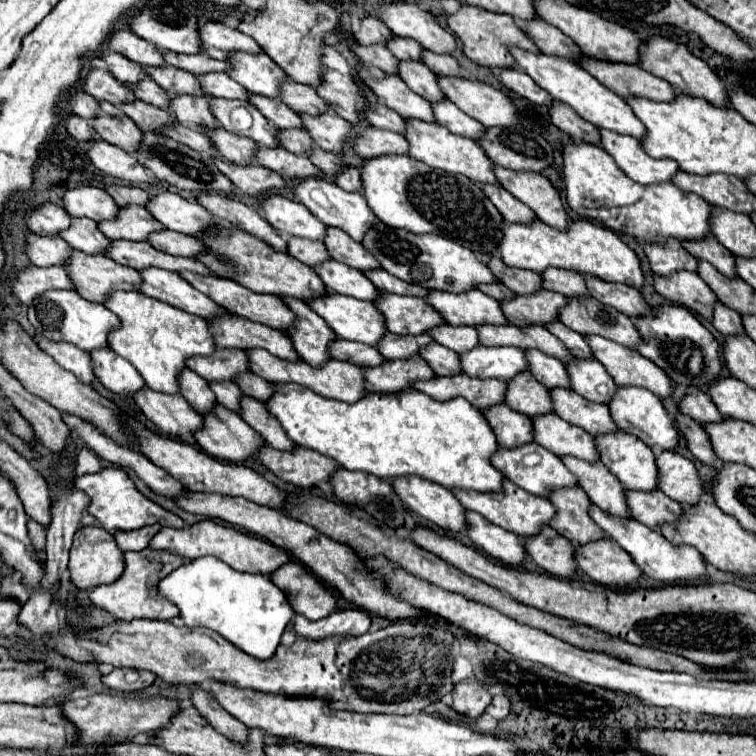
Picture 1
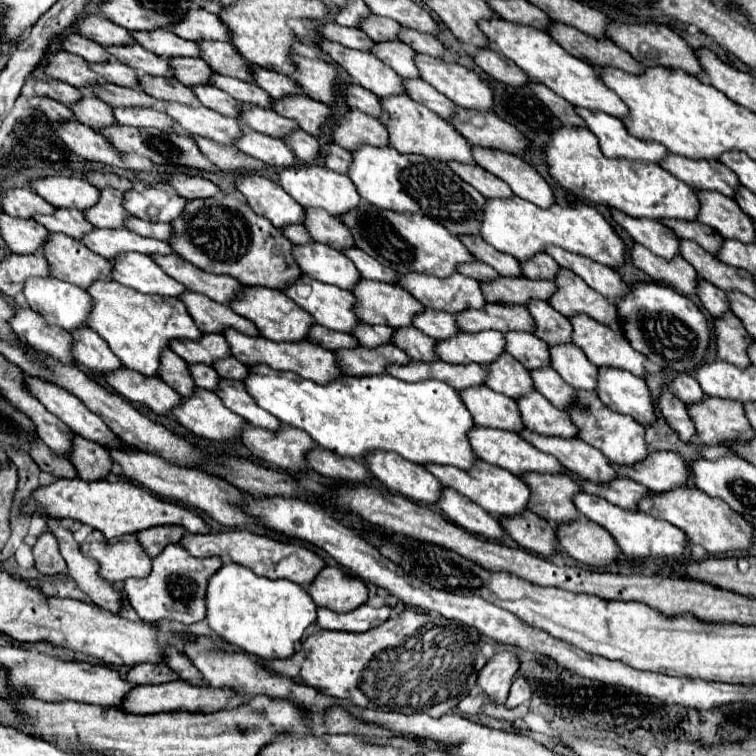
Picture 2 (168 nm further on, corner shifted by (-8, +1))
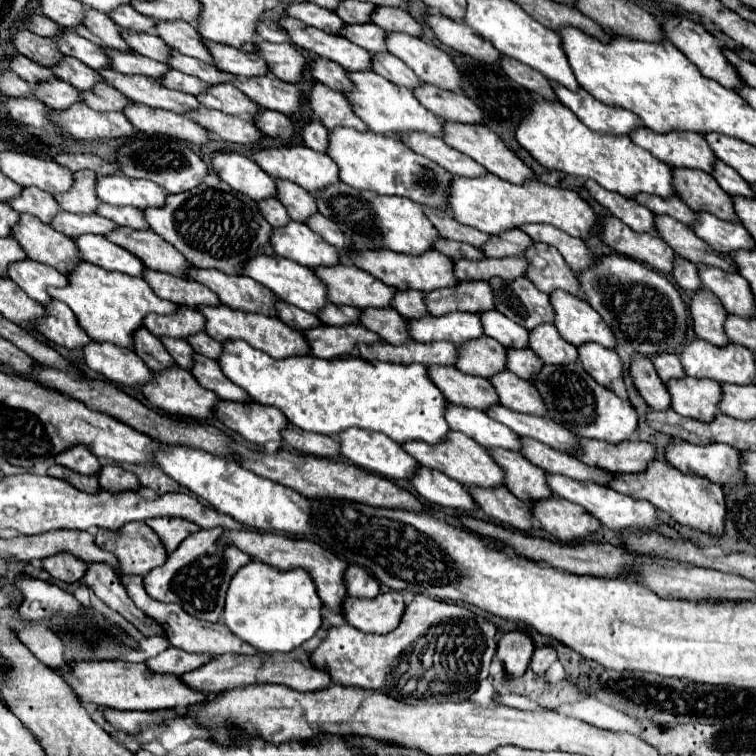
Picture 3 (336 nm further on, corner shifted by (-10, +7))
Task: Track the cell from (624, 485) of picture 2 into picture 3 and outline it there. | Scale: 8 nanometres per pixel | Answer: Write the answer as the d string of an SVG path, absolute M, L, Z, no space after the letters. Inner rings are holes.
M520 437L520 441L522 441L520 453L530 463L534 463L536 467L540 467L548 473L560 473L560 475L566 475L566 477L572 477L578 481L588 479L588 481L596 481L600 485L608 485L608 481L612 479L612 475L608 471L588 467L582 461L576 461L576 457L562 453L562 451L556 451L556 449L550 449L544 443L538 443L538 441L528 439L528 437L524 437L524 439Z

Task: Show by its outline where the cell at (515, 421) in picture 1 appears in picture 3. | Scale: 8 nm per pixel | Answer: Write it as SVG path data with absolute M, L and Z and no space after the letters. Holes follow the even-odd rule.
M428 365L426 371L448 403L480 411L486 411L490 405L498 403L496 391L484 377L464 375L452 365Z

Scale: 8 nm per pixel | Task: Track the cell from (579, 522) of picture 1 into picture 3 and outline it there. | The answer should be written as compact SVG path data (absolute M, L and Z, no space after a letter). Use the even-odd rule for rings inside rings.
M488 449L488 453L502 467L504 485L518 499L532 501L532 499L544 499L552 495L552 491L548 491L546 473L540 467L532 465L518 451L512 453L506 449Z

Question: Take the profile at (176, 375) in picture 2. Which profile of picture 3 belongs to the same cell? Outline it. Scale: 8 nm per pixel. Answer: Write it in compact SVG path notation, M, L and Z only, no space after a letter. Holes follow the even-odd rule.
M144 327L136 329L132 339L134 339L132 351L148 365L148 369L160 371L160 369L170 367L174 363L172 357L168 355L168 351L164 349L164 345L158 341L158 337L148 333Z

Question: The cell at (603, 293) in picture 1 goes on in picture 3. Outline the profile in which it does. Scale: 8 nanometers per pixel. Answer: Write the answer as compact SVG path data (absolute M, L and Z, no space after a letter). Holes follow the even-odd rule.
M528 223L528 225L522 225L520 229L526 235L530 235L532 241L542 241L542 243L548 243L548 245L556 247L572 271L584 271L594 261L594 255L586 249L582 239L572 237L572 235L552 227L552 225Z

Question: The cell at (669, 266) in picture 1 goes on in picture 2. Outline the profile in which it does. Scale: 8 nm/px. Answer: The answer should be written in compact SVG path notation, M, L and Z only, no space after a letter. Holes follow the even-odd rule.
M612 211L612 217L622 225L636 243L650 249L654 255L664 259L674 259L680 255L680 239L664 223L654 223L652 219L630 219L620 211Z

